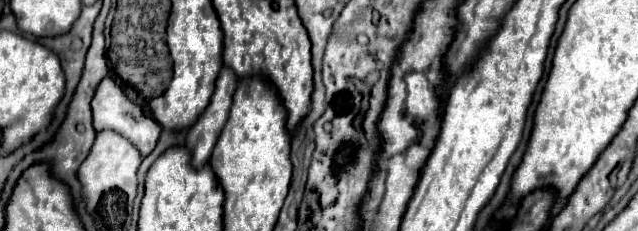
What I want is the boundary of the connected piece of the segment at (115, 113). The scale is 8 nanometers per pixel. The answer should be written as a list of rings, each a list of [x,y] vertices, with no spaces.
[[[105,77],[101,79],[101,83],[97,85],[95,89],[95,95],[93,95],[93,101],[91,101],[91,109],[93,109],[93,127],[95,131],[103,131],[103,129],[111,129],[111,131],[117,131],[121,135],[125,135],[139,151],[141,155],[149,155],[159,139],[159,133],[161,133],[161,125],[149,115],[149,107],[147,105],[137,105],[133,103],[125,89],[113,79],[113,77]]]

